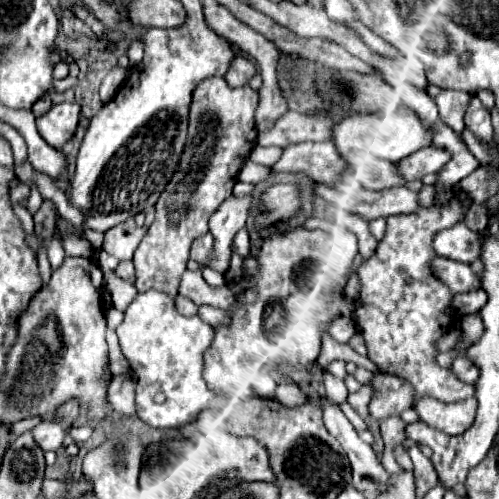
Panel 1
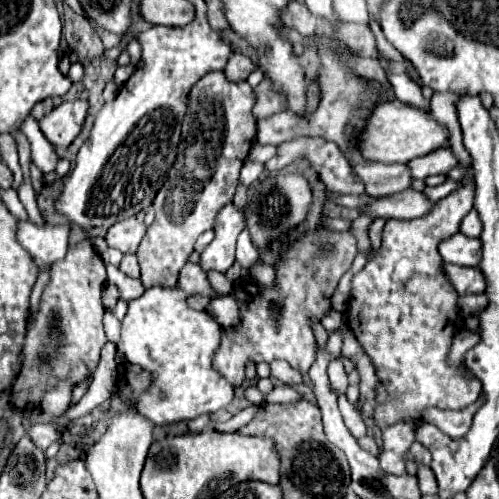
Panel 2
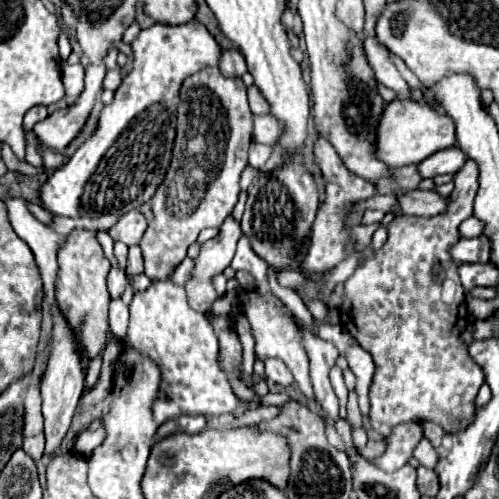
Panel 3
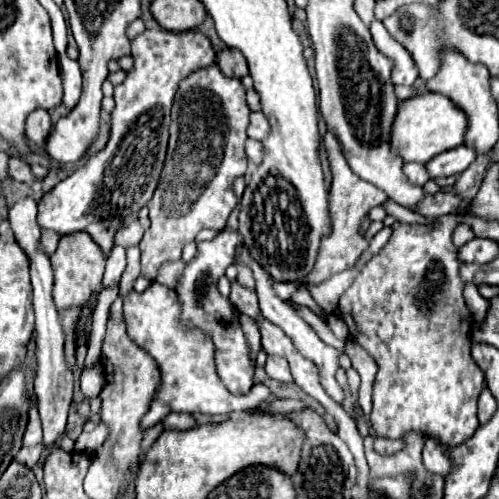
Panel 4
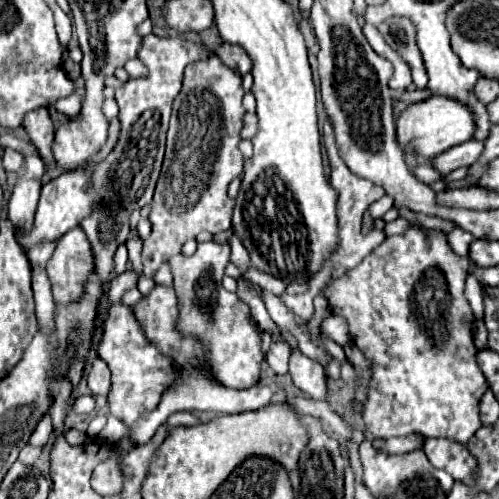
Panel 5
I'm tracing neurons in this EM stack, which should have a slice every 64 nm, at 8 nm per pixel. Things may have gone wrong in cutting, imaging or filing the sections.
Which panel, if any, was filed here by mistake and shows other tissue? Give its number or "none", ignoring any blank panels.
none

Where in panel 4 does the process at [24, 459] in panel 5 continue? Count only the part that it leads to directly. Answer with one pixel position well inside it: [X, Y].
[29, 458]

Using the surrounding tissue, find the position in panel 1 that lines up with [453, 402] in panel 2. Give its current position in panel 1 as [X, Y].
[455, 399]

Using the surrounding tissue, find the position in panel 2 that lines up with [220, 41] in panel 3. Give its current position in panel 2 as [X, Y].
[224, 44]

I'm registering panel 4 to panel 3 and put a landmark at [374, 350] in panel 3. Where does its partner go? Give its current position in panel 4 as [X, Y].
[377, 353]

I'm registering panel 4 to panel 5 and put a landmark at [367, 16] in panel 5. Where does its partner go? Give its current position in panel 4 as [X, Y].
[369, 13]

